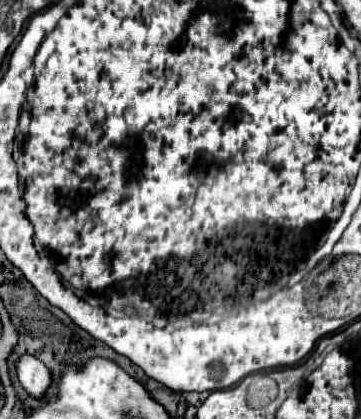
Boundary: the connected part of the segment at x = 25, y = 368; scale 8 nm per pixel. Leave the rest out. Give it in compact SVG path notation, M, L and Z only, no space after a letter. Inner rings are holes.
M24 354L18 358L16 362L16 372L18 372L18 380L20 384L26 388L28 394L42 398L50 386L50 370L34 356Z

